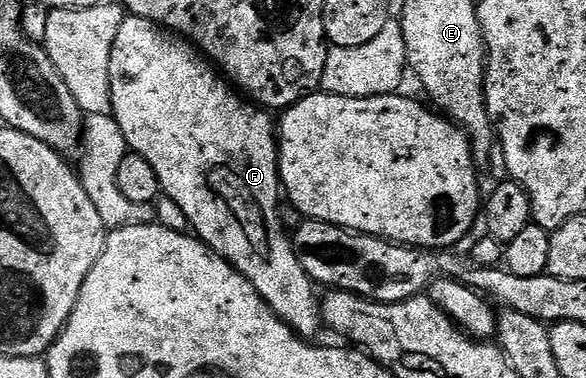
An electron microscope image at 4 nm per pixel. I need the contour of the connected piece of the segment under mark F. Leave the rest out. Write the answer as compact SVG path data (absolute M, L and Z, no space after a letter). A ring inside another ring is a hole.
M134 16L124 17L123 23L117 30L116 39L113 41L112 54L109 56L109 88L111 89L111 114L114 115L121 132L124 133L128 151L139 154L145 160L149 160L149 164L153 164L153 172L157 172L161 194L168 197L169 200L173 200L177 207L181 208L194 237L205 243L215 254L220 254L237 272L241 272L241 276L245 276L245 280L249 280L249 284L253 284L253 288L257 288L257 292L263 297L265 304L269 304L269 308L290 330L294 330L304 339L314 339L314 334L321 330L321 302L317 294L315 298L316 287L313 285L311 277L305 272L305 268L301 268L295 250L291 247L288 231L283 231L283 222L279 219L281 183L279 181L279 144L276 119L266 109L252 104L246 97L236 93L220 77L216 67L190 42L164 30L156 22Z

